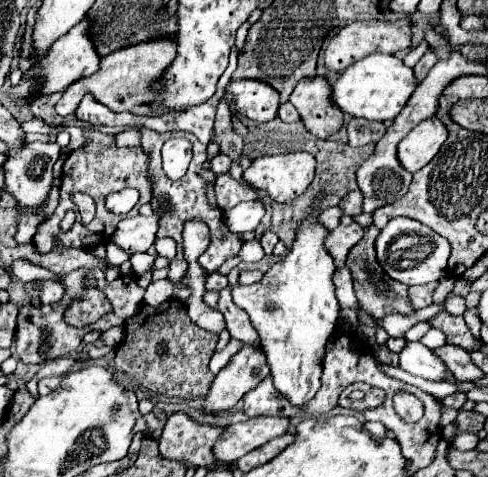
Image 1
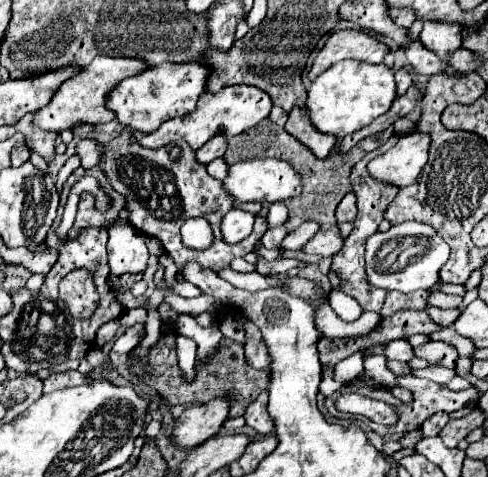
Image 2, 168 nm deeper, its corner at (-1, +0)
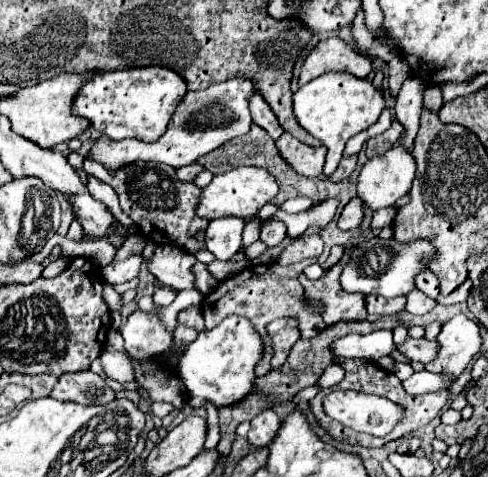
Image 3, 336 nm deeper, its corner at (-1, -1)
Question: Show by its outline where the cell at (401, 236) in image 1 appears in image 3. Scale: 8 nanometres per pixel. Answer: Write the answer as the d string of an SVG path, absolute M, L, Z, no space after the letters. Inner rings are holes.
M374 239L364 241L362 247L358 245L352 251L350 261L344 265L340 275L340 285L346 293L376 293L382 297L396 297L406 295L410 289L414 289L414 277L418 271L426 269L426 261L430 261L430 255L434 253L434 247L430 247L428 241L414 241L410 245L398 245L398 241L388 239Z

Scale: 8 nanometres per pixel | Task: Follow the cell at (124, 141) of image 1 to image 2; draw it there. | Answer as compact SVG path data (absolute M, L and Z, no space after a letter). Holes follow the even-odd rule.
M94 138L80 140L76 144L76 156L82 160L84 168L96 166L98 160L100 160L100 156L102 156L102 152L104 152L104 144L100 140L94 140Z

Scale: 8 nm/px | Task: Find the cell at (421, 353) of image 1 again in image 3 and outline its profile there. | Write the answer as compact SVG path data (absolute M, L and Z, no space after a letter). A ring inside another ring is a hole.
M380 329L368 335L348 334L341 339L330 343L330 351L339 358L368 359L378 361L382 355L390 355L396 349L392 343L392 331Z

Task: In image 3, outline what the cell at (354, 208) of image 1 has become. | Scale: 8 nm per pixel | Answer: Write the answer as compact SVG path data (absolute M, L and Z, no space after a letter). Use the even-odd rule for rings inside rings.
M354 197L354 199L344 207L344 211L342 211L340 219L338 219L338 227L344 229L344 231L348 231L348 229L356 229L356 227L360 227L362 219L364 219L362 205L360 205L360 201Z

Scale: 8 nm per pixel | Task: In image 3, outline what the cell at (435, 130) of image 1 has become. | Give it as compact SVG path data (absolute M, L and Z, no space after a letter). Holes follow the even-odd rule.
M396 147L390 149L386 155L368 159L368 163L362 167L360 175L358 175L358 189L356 195L362 201L362 205L370 207L372 211L384 209L394 205L402 195L406 195L410 191L410 185L414 181L414 173L416 173L416 165L414 165L414 157L410 151L406 151L404 147Z

